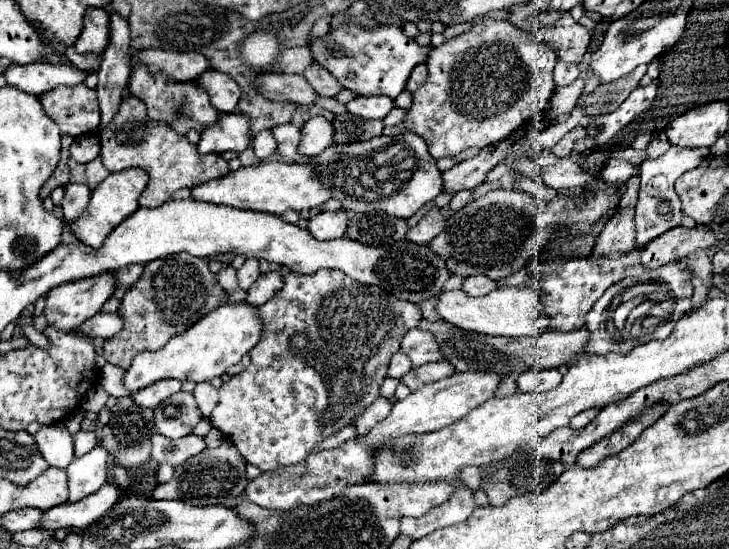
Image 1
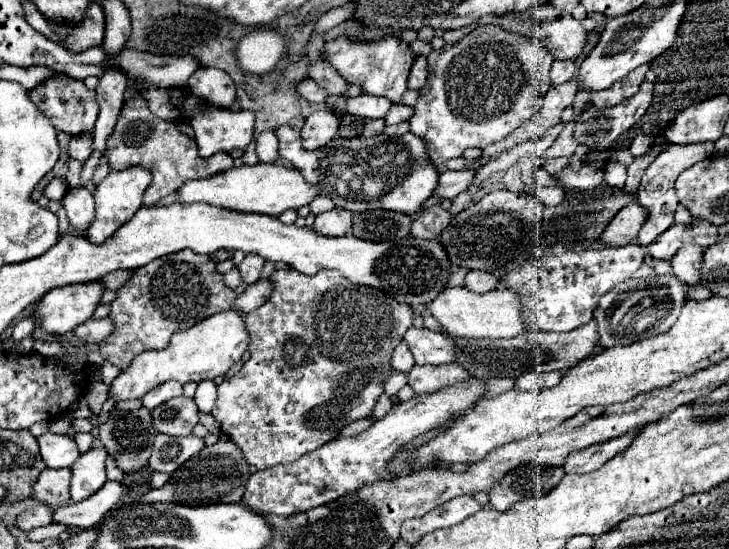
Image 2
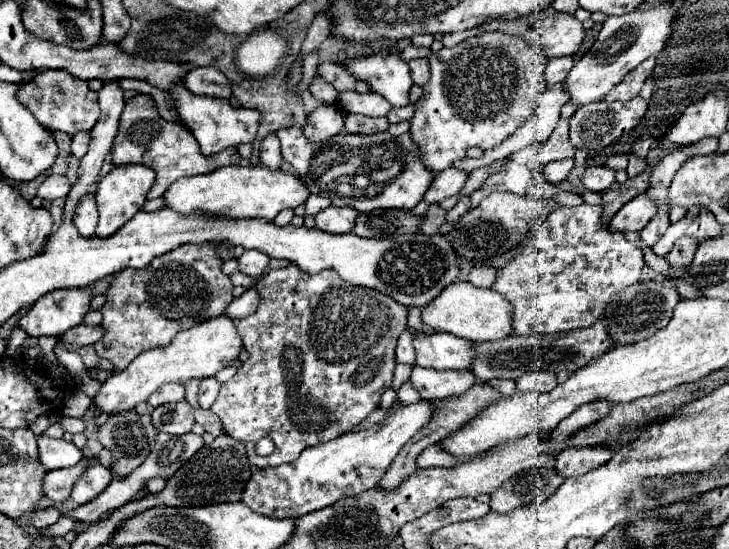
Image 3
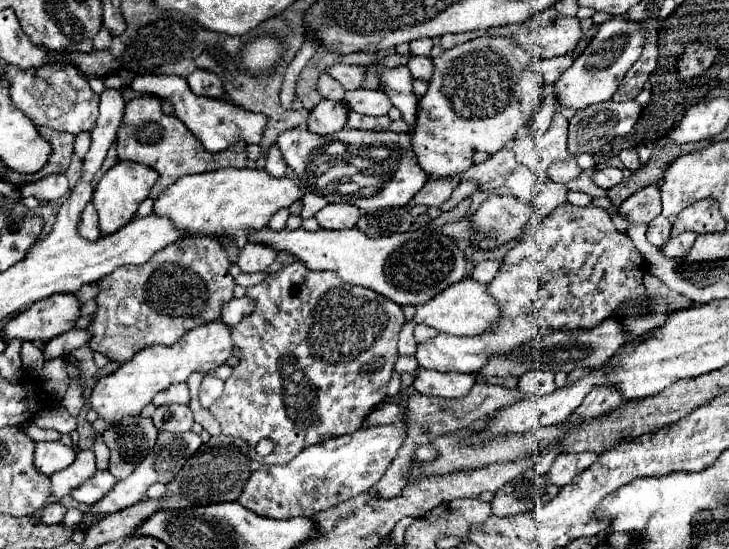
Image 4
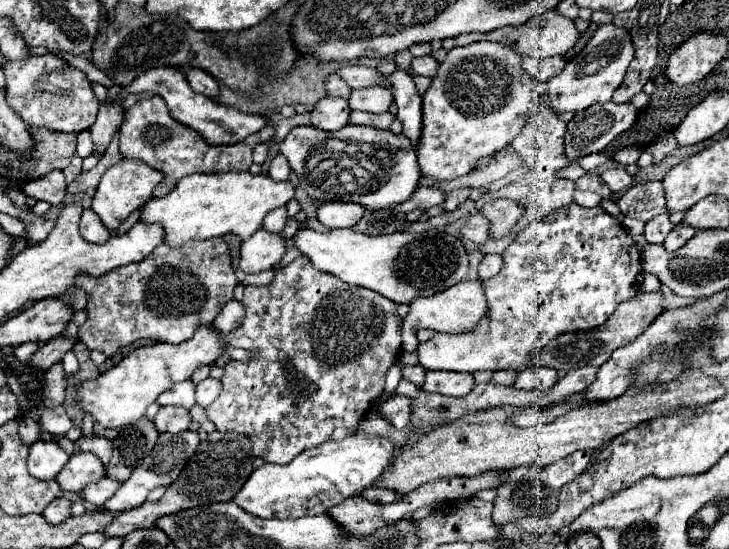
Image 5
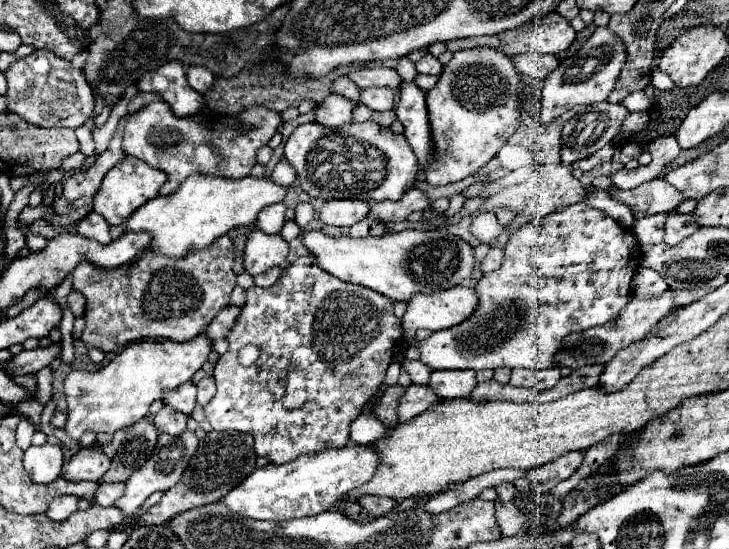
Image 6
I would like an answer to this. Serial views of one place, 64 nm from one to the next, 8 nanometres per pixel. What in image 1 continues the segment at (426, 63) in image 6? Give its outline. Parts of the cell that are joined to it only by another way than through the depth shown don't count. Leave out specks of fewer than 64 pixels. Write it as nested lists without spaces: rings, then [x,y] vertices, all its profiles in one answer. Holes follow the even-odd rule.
[[[418,64],[414,70],[412,70],[412,74],[410,74],[410,78],[408,78],[408,82],[406,82],[406,90],[408,92],[414,92],[420,84],[424,84],[424,80],[426,80],[426,64]]]

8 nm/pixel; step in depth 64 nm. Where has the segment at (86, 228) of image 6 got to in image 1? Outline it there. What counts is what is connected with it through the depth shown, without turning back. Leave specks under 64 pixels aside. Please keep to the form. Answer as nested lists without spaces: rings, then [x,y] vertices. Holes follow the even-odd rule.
[[[68,182],[64,186],[64,200],[62,200],[64,218],[66,220],[78,218],[78,214],[82,214],[84,208],[88,206],[88,200],[90,200],[90,188],[86,184]]]

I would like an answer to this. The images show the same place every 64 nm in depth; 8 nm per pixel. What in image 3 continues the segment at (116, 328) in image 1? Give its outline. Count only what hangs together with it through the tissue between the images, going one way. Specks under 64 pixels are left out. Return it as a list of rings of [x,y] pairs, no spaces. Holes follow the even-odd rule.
[[[80,324],[72,330],[68,330],[62,338],[66,344],[76,344],[76,346],[86,346],[86,344],[94,344],[96,340],[100,340],[104,336],[104,328],[98,326],[86,326],[86,324]]]

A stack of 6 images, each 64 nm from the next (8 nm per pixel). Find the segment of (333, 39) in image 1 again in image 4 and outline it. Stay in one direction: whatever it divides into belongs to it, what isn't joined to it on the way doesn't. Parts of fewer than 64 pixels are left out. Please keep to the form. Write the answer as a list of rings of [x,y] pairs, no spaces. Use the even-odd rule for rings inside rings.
[[[380,66],[380,90],[390,98],[390,102],[402,112],[402,118],[408,126],[416,122],[416,104],[418,98],[412,92],[412,74],[406,66],[386,68]]]

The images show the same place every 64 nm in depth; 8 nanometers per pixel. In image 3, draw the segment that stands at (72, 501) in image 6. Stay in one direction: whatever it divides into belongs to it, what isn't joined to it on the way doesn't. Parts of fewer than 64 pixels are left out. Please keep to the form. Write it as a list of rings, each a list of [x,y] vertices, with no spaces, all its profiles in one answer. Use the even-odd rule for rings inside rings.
[[[38,508],[36,512],[32,512],[30,516],[30,524],[34,528],[46,528],[46,526],[52,526],[56,520],[60,518],[60,512],[56,508]]]

